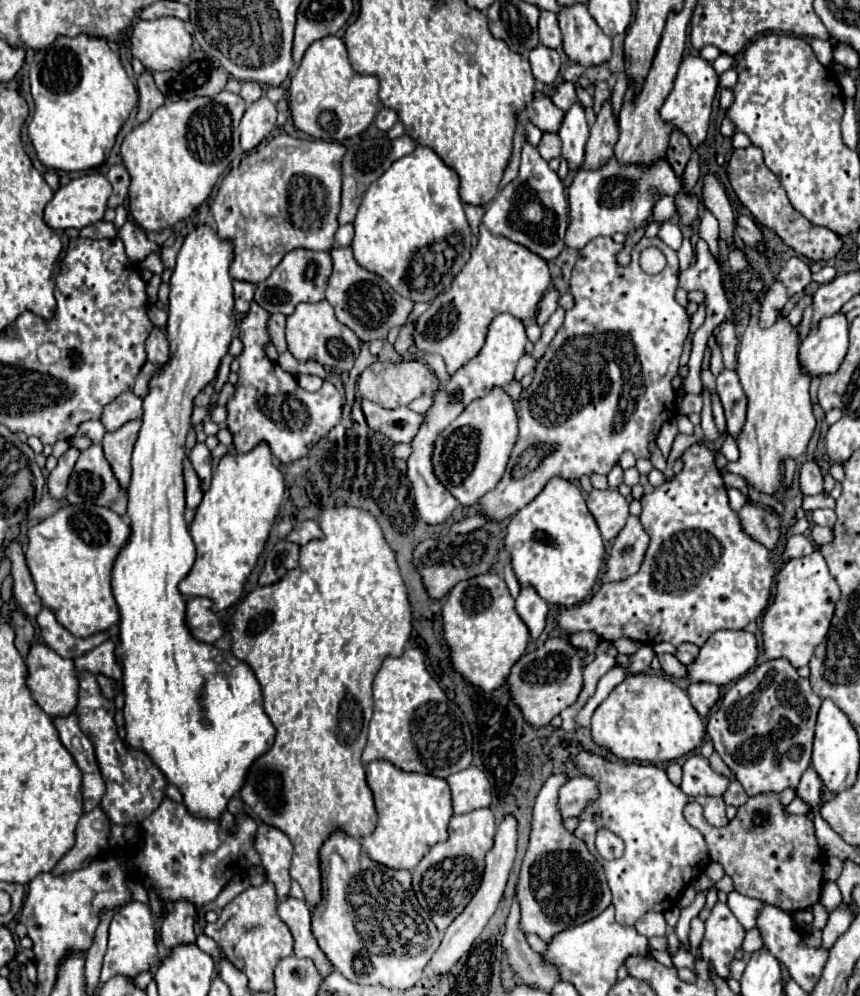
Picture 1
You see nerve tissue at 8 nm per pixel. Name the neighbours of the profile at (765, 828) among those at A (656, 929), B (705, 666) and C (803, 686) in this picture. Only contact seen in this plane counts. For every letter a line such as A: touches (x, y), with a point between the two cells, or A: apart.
A: apart
B: apart
C: touches (764, 792)

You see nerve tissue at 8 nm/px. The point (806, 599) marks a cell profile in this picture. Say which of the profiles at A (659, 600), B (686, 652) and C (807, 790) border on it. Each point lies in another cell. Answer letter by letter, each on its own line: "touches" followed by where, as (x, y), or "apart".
A: touches (772, 593)
B: apart
C: apart

